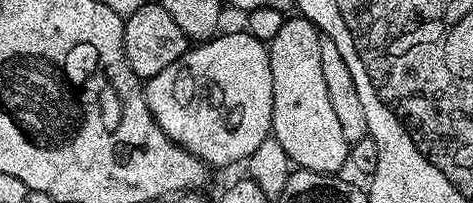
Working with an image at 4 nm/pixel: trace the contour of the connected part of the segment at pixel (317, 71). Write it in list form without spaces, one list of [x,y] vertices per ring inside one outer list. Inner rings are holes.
[[[292,16],[282,23],[278,35],[267,42],[270,75],[274,79],[271,136],[282,143],[282,151],[286,151],[293,166],[336,175],[341,172],[340,168],[348,165],[350,142],[342,135],[326,91],[326,78],[322,75],[322,34],[313,21]]]

